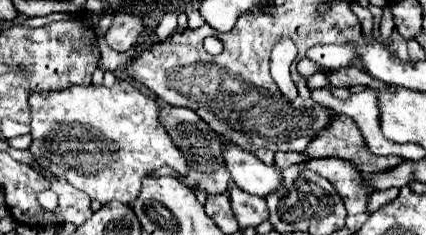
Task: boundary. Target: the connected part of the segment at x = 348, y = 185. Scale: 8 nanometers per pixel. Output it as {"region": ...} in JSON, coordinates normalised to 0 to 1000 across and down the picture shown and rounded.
{"region":[[[725,677],[711,694],[730,728],[744,728],[754,753],[772,762],[786,813],[800,830],[810,889],[819,915],[838,915],[862,898],[862,838],[866,813],[852,804],[847,728],[805,677]]]}

